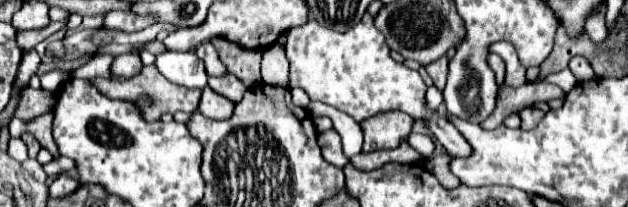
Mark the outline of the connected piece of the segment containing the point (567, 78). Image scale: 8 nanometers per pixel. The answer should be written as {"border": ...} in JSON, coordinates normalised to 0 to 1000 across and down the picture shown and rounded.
{"border":[[[896,333],[896,343],[884,353],[884,362],[871,362],[871,372],[855,382],[855,391],[871,391],[871,401],[884,401],[884,411],[900,411],[900,449],[906,449],[906,440],[916,420],[916,401],[919,401],[919,382],[912,372],[912,353],[909,353],[906,333]]]}

